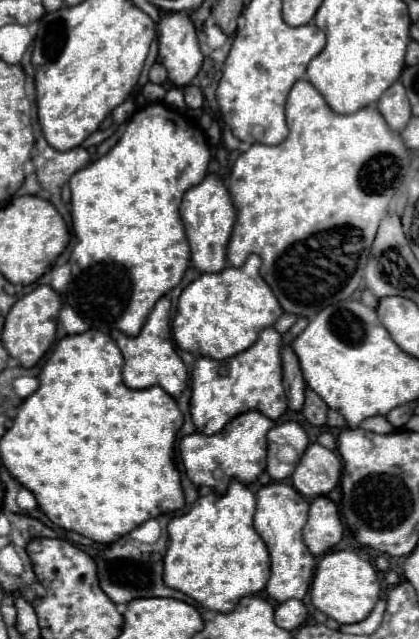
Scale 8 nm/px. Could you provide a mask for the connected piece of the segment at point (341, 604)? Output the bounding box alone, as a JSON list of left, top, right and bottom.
[310,551,380,623]

